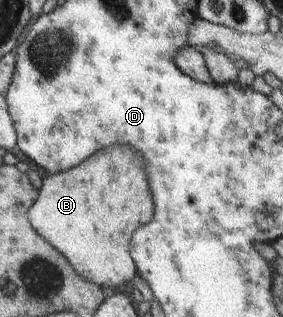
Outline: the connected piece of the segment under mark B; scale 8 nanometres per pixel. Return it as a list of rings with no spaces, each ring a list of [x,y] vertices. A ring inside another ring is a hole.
[[[109,146],[95,152],[95,156],[88,156],[87,162],[78,167],[56,175],[48,174],[37,202],[30,208],[30,221],[45,240],[51,240],[51,244],[55,244],[55,248],[71,260],[70,263],[83,278],[110,292],[137,274],[129,253],[130,236],[151,220],[153,211],[149,182],[145,180],[141,158],[131,152],[129,146]]]

